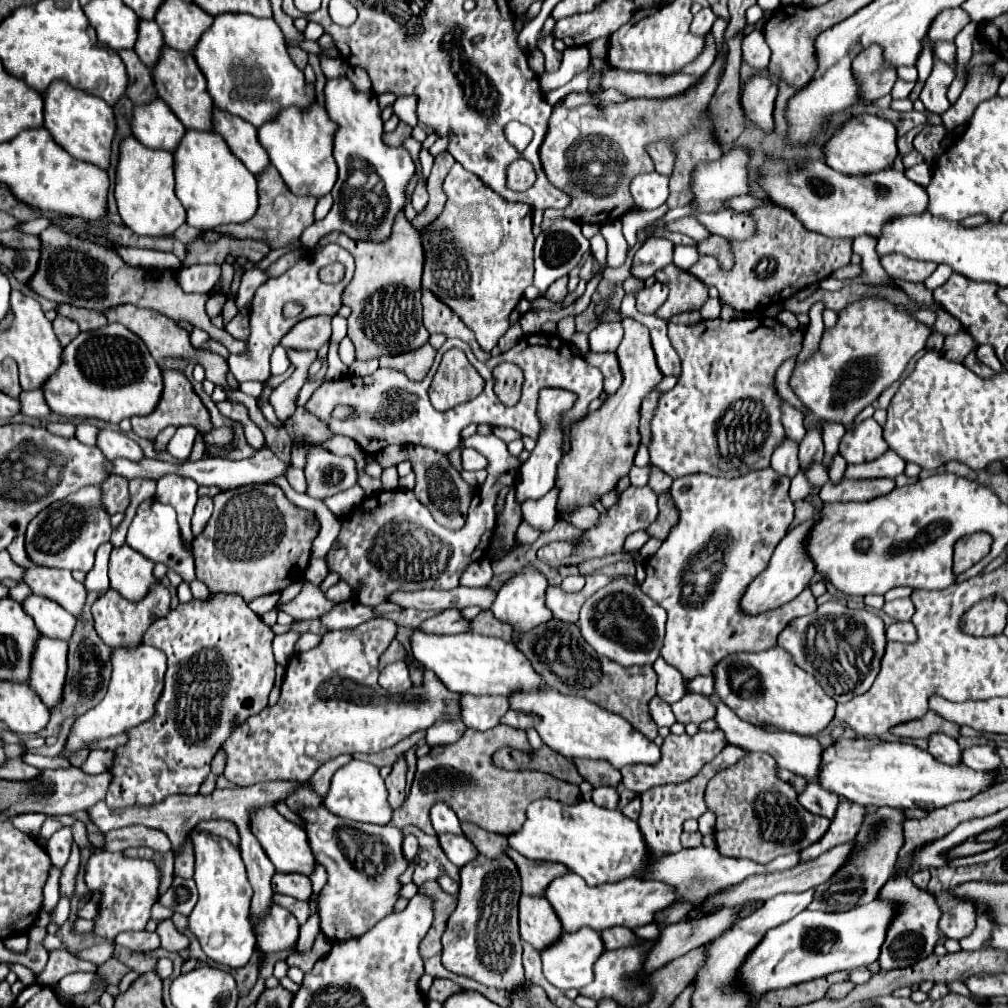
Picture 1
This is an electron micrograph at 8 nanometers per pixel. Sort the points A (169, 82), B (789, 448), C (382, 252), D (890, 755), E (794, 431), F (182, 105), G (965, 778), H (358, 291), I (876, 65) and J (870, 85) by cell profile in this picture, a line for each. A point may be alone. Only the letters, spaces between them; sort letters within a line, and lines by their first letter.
A F
B
C H
D G
E
I J

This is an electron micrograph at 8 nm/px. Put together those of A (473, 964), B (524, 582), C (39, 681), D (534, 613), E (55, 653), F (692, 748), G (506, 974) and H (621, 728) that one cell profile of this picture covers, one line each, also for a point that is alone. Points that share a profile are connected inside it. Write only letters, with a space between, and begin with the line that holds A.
A G
B D
C E
F
H

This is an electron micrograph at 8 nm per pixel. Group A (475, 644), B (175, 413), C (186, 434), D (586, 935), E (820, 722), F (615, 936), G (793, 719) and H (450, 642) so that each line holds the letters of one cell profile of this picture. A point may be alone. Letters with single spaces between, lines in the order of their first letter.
A H
B
C
D
E G
F

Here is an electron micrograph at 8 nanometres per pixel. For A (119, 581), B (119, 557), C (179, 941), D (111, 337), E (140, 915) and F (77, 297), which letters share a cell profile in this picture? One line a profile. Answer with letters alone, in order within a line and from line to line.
A B
C
D
E
F

